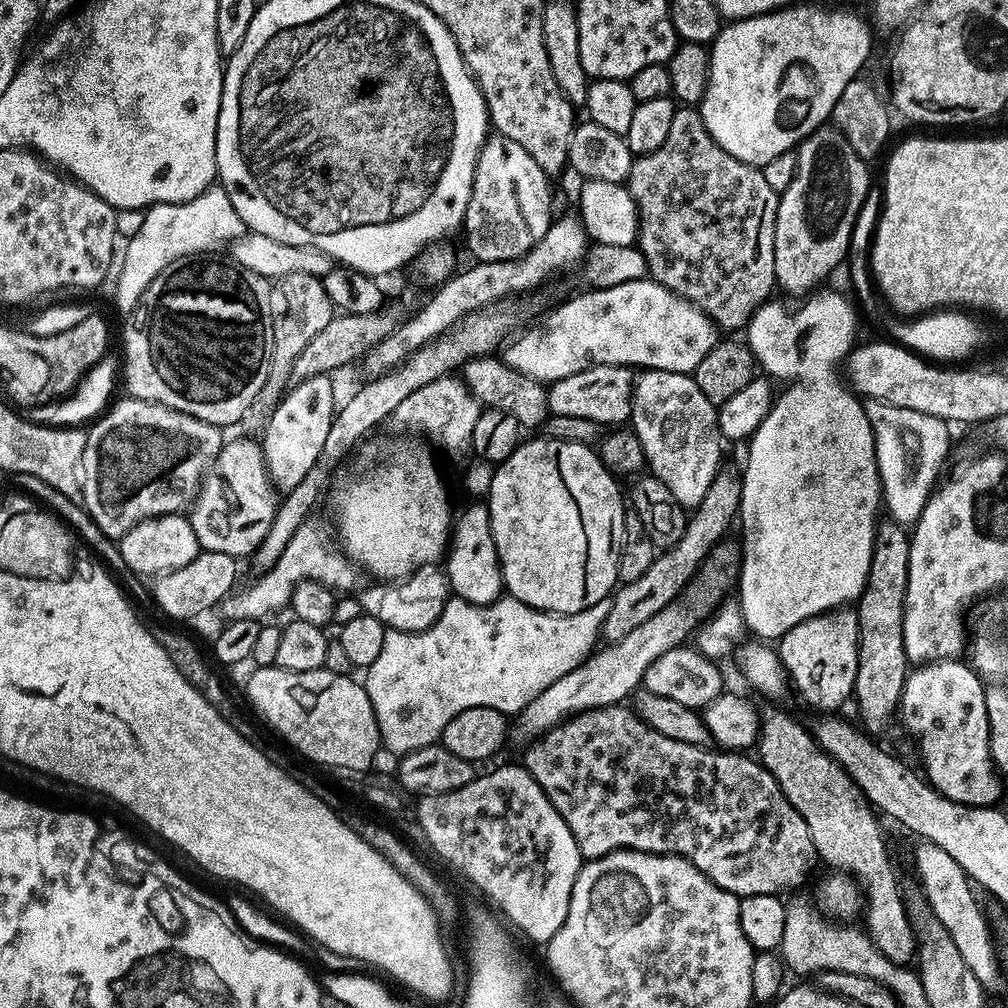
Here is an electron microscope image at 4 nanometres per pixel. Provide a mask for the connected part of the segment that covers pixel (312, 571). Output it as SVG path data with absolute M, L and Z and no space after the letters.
M309 518L304 520L298 530L286 542L286 550L253 584L248 584L244 589L241 587L235 594L230 594L219 605L218 612L224 615L225 621L229 620L258 620L263 621L264 616L276 612L279 608L287 609L292 603L292 592L297 584L313 580L320 582L322 586L331 588L337 594L348 594L361 587L360 576L362 572L357 565L353 564L343 551L338 547L333 533L320 520Z

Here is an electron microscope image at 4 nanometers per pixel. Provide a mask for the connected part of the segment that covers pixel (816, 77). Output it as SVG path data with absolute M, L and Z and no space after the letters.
M792 2L787 8L777 8L776 11L767 12L761 16L751 16L745 20L733 20L725 23L710 45L708 53L710 78L706 86L706 94L698 105L700 117L710 134L710 138L714 138L714 142L718 142L718 146L722 146L722 150L726 150L726 154L734 154L734 158L757 166L762 166L766 162L774 162L774 158L778 158L778 154L793 151L815 128L821 127L831 117L834 102L838 102L842 90L846 90L846 86L851 80L857 79L863 73L860 71L863 70L864 63L867 62L868 55L872 52L872 36L868 33L869 21L865 20L848 8L836 8L831 12L830 9L823 8L820 4L796 4L796 2Z

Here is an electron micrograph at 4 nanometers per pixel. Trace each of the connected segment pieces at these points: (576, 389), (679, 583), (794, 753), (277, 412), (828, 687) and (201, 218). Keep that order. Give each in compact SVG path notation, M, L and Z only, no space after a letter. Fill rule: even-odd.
M595 364L570 378L553 380L547 385L548 410L553 416L590 418L602 426L624 426L632 414L633 369L621 365ZM612 424L612 425L608 425Z
M739 471L716 473L714 482L706 490L698 508L693 509L682 538L672 548L663 549L650 564L650 569L632 583L623 583L611 597L610 613L603 623L601 635L610 644L616 643L626 634L652 618L654 614L677 599L695 579L700 565L712 549L725 537L728 526L737 519L741 502L742 476Z
M768 706L760 716L760 739L758 741L758 759L768 773L778 782L782 794L802 814L806 822L806 830L810 830L810 838L814 842L814 850L821 861L829 864L829 869L839 870L841 873L853 877L860 885L862 893L862 921L868 937L878 946L878 950L890 962L901 966L913 963L918 952L916 933L912 931L909 909L904 909L904 900L900 897L900 890L896 886L896 874L892 870L892 862L888 858L888 850L884 846L884 836L880 833L877 813L871 804L864 799L864 795L846 774L846 770L816 741L815 735L808 732L788 712L783 712L780 706Z
M331 375L311 376L295 383L272 411L272 417L263 425L264 461L268 467L268 476L281 493L294 490L306 474L310 474L310 466L318 462L318 454L322 454L322 446L326 442L326 434L330 434L332 419L336 417L338 399L332 393Z
M851 607L834 608L831 612L823 612L821 616L806 618L794 626L778 641L780 661L790 681L791 687L813 708L816 714L832 714L844 703L853 699L855 690L855 674L858 673L859 624L855 611Z
M219 186L207 188L202 194L198 194L198 198L194 198L190 202L182 202L181 204L153 204L145 211L144 221L138 229L138 234L127 237L125 246L122 248L122 256L124 252L124 261L119 261L118 272L120 268L120 277L116 280L116 308L123 314L131 314L138 306L138 302L142 298L142 294L146 294L146 290L150 286L150 282L154 282L154 278L158 278L158 274L162 274L162 270L166 270L166 266L170 266L170 262L178 262L178 258L186 258L187 256L198 256L201 254L211 253L213 250L220 250L223 246L231 245L232 241L244 235L246 229L242 218L238 218L238 210L234 210L234 206L230 202L230 198L226 194L226 190Z

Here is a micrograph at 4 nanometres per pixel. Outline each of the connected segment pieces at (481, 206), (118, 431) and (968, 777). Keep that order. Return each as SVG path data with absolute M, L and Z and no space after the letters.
M499 134L489 135L478 154L478 162L474 170L474 182L470 190L470 202L466 206L462 233L468 248L472 251L471 259L476 262L502 262L503 260L519 260L544 237L554 219L552 212L552 192L548 189L550 177L518 146L518 142L510 142L510 138Z
M125 395L123 399L117 399L87 429L86 450L80 463L82 503L96 525L115 541L138 526L138 522L191 509L192 501L200 491L200 481L215 465L226 443L226 436L220 433L223 431L210 422L202 422L170 406L140 400L137 396Z
M933 660L930 664L913 667L904 679L900 694L898 720L904 723L912 735L920 760L924 763L923 775L936 791L950 798L955 804L973 804L979 808L992 806L1000 796L1001 777L992 763L988 742L988 719L986 718L985 683L967 663L955 660Z

